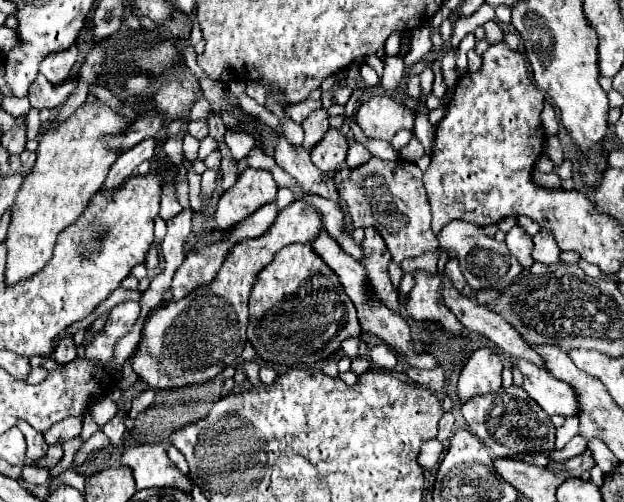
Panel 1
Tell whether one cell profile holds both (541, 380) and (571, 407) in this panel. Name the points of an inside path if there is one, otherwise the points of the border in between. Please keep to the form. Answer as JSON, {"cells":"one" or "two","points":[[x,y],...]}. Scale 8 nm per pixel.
{"cells":"one","points":[[569,407]]}

